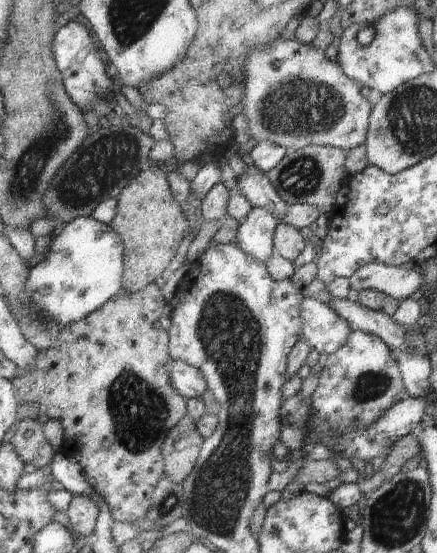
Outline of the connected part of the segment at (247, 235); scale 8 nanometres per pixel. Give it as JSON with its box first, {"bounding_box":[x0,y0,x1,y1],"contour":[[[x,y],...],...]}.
{"bounding_box":[237,206,279,262],"contour":[[[261,206],[253,207],[247,218],[239,224],[237,241],[239,246],[257,262],[266,262],[274,254],[272,234],[279,222]]]}

